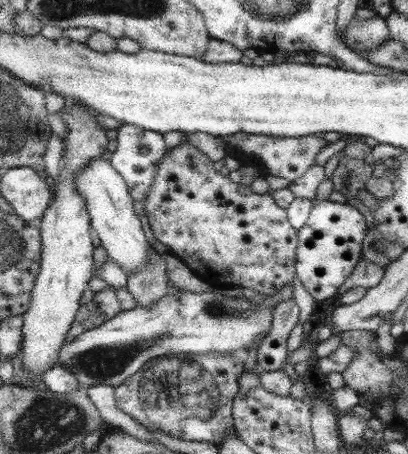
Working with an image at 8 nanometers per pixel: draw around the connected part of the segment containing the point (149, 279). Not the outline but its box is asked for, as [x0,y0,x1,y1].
[127,246,171,307]

